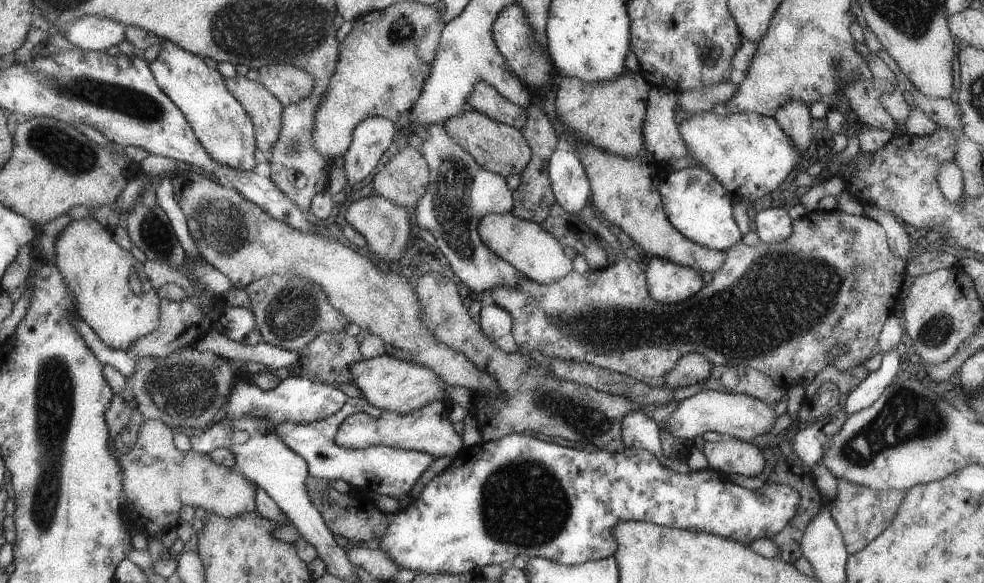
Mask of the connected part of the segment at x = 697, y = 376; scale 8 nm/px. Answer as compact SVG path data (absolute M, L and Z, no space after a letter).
M700 353L684 355L669 374L665 376L665 384L673 389L689 387L703 383L712 374L713 365L707 356Z

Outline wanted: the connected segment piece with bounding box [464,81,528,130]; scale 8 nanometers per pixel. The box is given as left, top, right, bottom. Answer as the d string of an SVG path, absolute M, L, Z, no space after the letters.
M486 81L477 82L465 106L465 110L478 111L492 120L501 121L522 130L528 122L528 109L522 108L504 98Z

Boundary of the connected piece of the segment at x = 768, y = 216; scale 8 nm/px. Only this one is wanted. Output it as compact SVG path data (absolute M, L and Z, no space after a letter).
M786 207L764 209L755 216L754 220L762 243L779 243L793 234L792 218Z

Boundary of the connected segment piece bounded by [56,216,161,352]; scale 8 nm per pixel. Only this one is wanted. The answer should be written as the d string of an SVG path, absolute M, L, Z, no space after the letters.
M86 217L74 220L60 235L57 244L57 265L61 268L71 293L77 302L78 312L82 319L86 319L98 331L98 334L112 348L120 349L122 352L130 350L130 346L136 340L150 334L161 320L161 300L156 296L157 290L144 282L142 290L144 294L136 295L128 284L128 278L132 272L142 274L142 263L129 250L124 250L117 241L115 232L111 227L102 224L96 217Z

